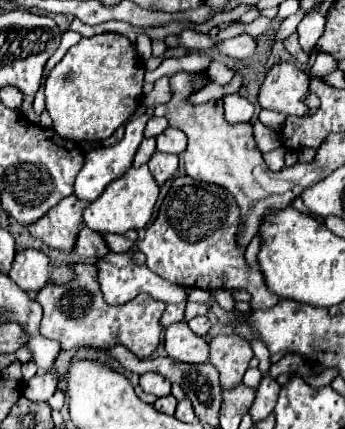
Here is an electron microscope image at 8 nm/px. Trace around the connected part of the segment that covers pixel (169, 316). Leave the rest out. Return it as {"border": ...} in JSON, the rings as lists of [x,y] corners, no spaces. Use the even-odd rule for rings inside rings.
{"border":[[[180,303],[180,305],[166,305],[166,309],[162,313],[162,319],[160,319],[160,325],[166,329],[168,325],[172,325],[176,321],[184,321],[184,303]]]}

